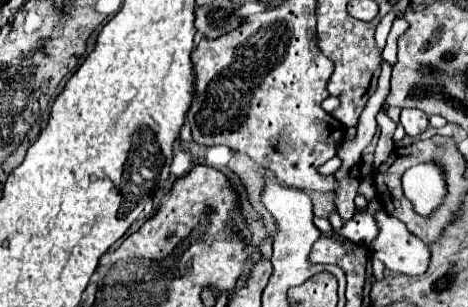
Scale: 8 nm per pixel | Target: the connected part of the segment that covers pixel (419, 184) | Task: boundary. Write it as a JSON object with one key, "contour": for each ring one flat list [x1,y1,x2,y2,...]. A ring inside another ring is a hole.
{"contour":[[436,161,420,163,416,167,410,167,402,175,402,191,412,201,414,211,418,215,432,215,436,207,444,201,446,183,444,183,444,169]]}

